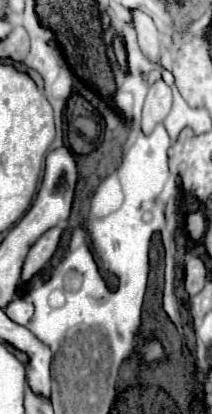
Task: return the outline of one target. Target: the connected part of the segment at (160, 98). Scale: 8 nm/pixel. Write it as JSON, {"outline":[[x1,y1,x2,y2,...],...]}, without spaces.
{"outline":[[158,79,154,85,150,85,144,111,142,111,142,129,150,133,160,121,166,119,166,115,172,109,172,89,164,83,164,79]]}

